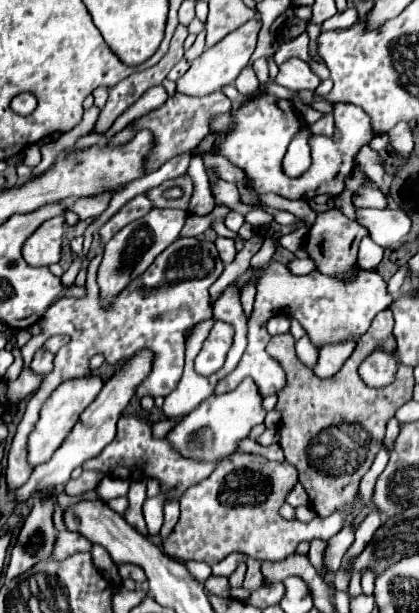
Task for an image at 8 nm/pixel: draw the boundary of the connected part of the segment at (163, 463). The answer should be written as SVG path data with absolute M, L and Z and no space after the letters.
M122 416L118 420L118 432L116 438L92 460L84 462L84 470L98 470L104 474L120 474L116 478L154 478L160 482L160 496L164 496L164 502L178 500L188 486L196 486L196 482L202 482L212 474L210 462L196 462L182 458L172 450L172 446L166 440L154 440L150 436L150 424L136 418L136 416Z

